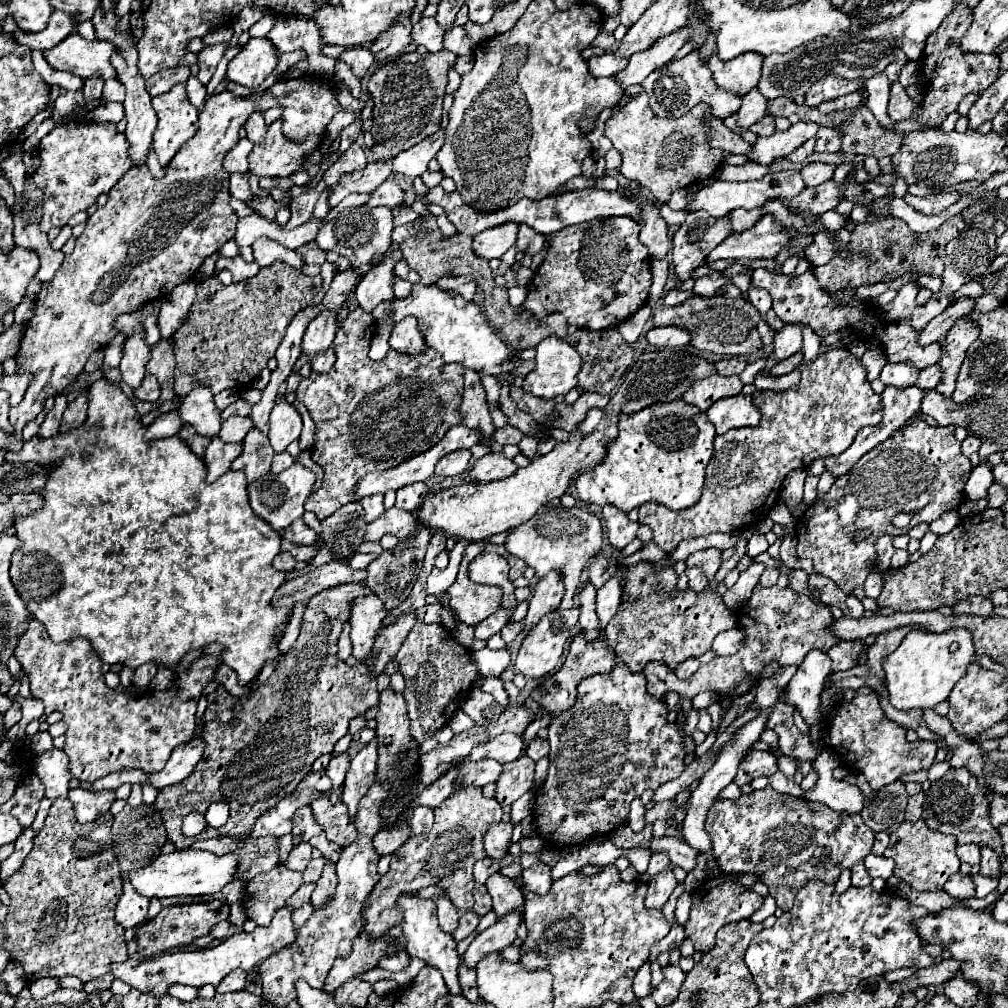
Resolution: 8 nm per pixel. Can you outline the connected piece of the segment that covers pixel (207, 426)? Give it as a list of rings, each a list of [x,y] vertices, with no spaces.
[[[200,385],[192,389],[178,407],[180,419],[196,427],[200,435],[216,437],[220,431],[220,411],[214,405],[212,393],[208,387]]]

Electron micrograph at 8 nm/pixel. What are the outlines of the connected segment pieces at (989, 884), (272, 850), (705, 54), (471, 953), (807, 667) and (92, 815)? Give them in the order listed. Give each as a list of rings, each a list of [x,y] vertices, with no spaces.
[[[1002,869],[996,877],[982,877],[982,875],[972,875],[972,881],[976,885],[976,897],[986,897],[990,891],[994,891],[998,887],[998,881],[1002,877]]]
[[[247,836],[242,839],[245,841],[245,845],[234,852],[239,855],[240,864],[236,878],[240,881],[250,881],[254,875],[268,872],[282,863],[280,855],[278,855],[276,837],[266,836],[252,840]]]
[[[708,33],[706,43],[700,47],[700,59],[702,59],[704,63],[708,63],[708,57],[710,57],[714,51],[716,51],[716,35],[714,35],[714,33]]]
[[[512,913],[512,915],[504,915],[504,917],[498,919],[492,927],[488,927],[486,931],[482,931],[482,933],[470,943],[470,947],[466,949],[466,953],[464,953],[464,965],[468,965],[470,969],[474,969],[482,955],[500,951],[500,949],[504,949],[506,945],[510,945],[510,943],[516,939],[518,923],[520,923],[520,915]]]
[[[812,649],[804,657],[804,663],[798,665],[798,671],[784,687],[778,701],[786,701],[786,705],[796,707],[808,725],[820,721],[820,693],[824,689],[824,681],[830,673],[830,659],[824,651]]]
[[[78,787],[78,789],[70,789],[68,799],[74,805],[76,819],[80,823],[90,823],[96,821],[102,813],[106,813],[116,797],[114,791],[86,791]]]

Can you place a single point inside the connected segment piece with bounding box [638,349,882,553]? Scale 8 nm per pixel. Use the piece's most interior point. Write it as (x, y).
(834, 401)

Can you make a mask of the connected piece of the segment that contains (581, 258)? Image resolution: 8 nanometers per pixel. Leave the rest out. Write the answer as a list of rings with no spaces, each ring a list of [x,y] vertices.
[[[632,217],[594,219],[550,237],[548,255],[528,283],[524,309],[536,317],[566,313],[568,325],[580,329],[618,327],[646,303],[650,285],[650,259],[638,241],[638,223]]]

